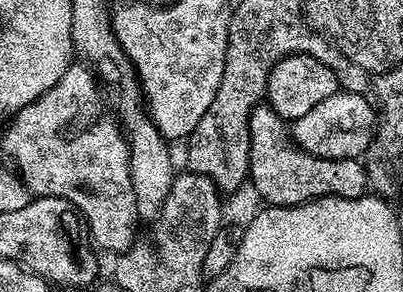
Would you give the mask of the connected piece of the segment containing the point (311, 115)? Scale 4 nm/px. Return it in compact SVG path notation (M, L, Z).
M341 88L310 112L305 112L305 116L294 119L289 129L295 145L313 156L362 159L375 138L376 125L377 110L372 99Z

